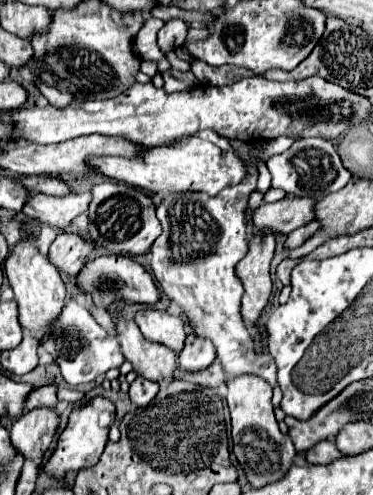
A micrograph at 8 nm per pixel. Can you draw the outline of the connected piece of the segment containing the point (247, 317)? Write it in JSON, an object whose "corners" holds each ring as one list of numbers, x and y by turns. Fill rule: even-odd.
{"corners":[[263,229,249,239,249,251,237,263,235,273,245,287,241,315,247,327,253,327,253,323,259,319,263,307,269,301,273,287,269,277,269,265,273,253,275,253,275,235,269,233,269,229]]}

